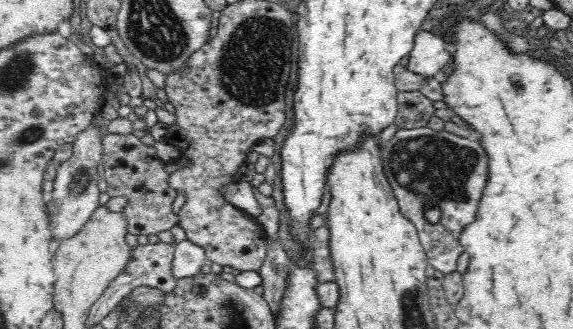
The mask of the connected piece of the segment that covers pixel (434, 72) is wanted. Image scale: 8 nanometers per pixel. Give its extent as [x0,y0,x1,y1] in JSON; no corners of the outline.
[406,32,452,78]

